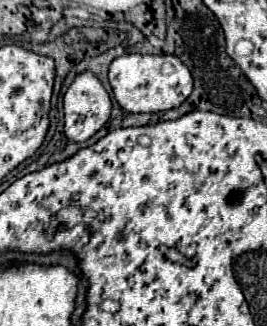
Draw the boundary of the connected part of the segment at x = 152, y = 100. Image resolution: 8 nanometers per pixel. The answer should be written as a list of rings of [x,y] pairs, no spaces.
[[[124,54],[114,58],[110,64],[108,80],[114,90],[118,104],[132,114],[138,112],[164,112],[178,108],[192,90],[190,70],[176,56],[144,56],[144,54]]]

